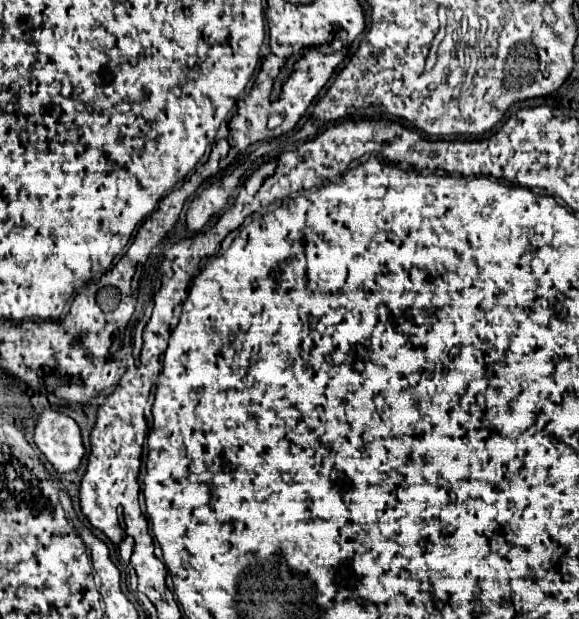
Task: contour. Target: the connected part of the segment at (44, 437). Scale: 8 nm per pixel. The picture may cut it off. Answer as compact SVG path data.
M52 408L42 410L34 428L34 444L52 462L52 466L64 474L78 468L84 458L84 446L78 424Z

